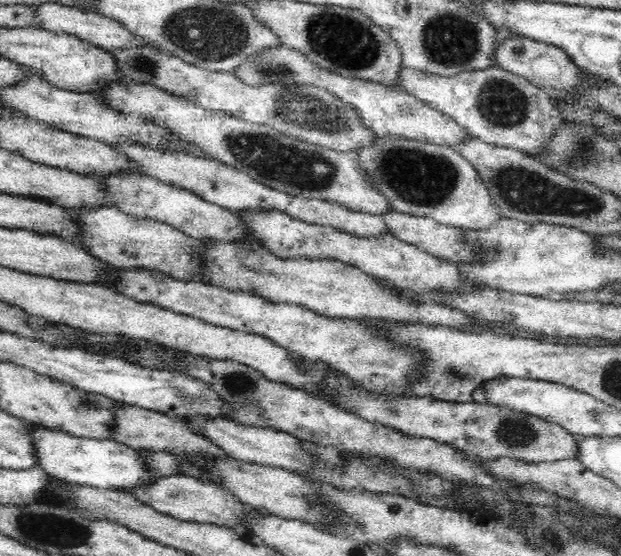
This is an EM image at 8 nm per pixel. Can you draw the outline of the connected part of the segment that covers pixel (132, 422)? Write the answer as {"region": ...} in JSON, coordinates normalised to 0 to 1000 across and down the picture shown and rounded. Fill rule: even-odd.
{"region":[[[184,721],[180,750],[184,750],[182,764],[176,770],[180,777],[177,777],[174,790],[200,799],[216,809],[232,806],[235,809],[251,809],[253,813],[272,809],[272,813],[282,813],[287,818],[311,818],[316,813],[329,813],[341,822],[367,820],[357,808],[316,779],[298,759],[279,748],[254,743],[238,734],[225,734],[193,721]]]}

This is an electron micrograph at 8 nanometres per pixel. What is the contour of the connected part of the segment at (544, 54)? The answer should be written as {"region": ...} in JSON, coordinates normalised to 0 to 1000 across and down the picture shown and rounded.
{"region":[[[828,65],[802,76],[795,83],[791,106],[792,121],[808,122],[815,129],[841,137],[870,160],[889,156],[918,162],[919,158],[939,156],[942,153],[939,137],[950,131],[945,126],[932,126],[902,86],[849,67]]]}

